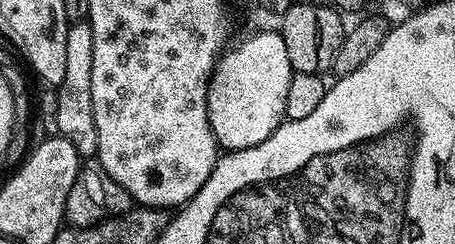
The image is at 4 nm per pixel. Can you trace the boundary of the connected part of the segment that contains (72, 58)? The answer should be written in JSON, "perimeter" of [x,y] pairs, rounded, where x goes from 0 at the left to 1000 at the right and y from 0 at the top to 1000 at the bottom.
{"perimeter":[[[191,82],[160,86],[152,98],[145,143],[145,311],[136,340],[121,352],[127,406],[127,520],[123,545],[130,557],[154,570],[163,586],[163,619],[180,652],[209,648],[215,619],[215,520],[207,520],[207,402],[198,389],[198,299],[207,291],[207,127],[193,102]]]}

